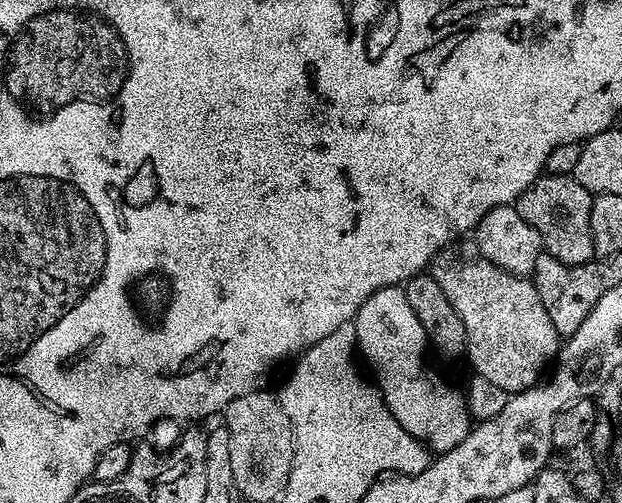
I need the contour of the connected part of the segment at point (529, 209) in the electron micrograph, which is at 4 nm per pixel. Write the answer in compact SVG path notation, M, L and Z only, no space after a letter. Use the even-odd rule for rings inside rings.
M544 174L519 195L513 207L533 230L537 230L537 234L541 234L544 252L566 264L584 264L596 259L591 233L592 199L592 193L587 192L574 175Z

